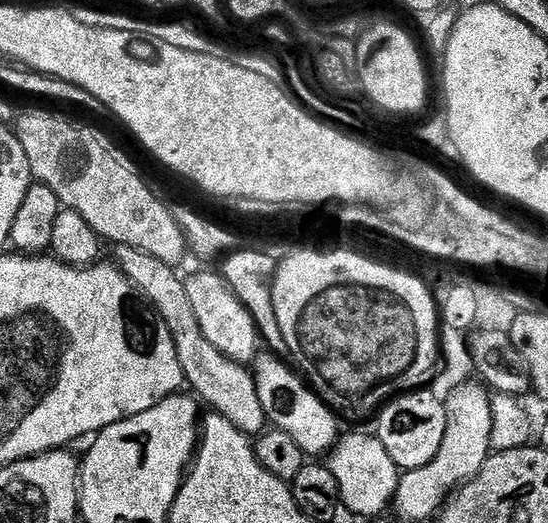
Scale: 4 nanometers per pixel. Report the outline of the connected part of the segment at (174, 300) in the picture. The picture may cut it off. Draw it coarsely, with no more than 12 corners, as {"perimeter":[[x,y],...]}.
{"perimeter":[[113,259],[173,337],[186,386],[242,435],[269,420],[254,374],[205,341],[178,270]]}

